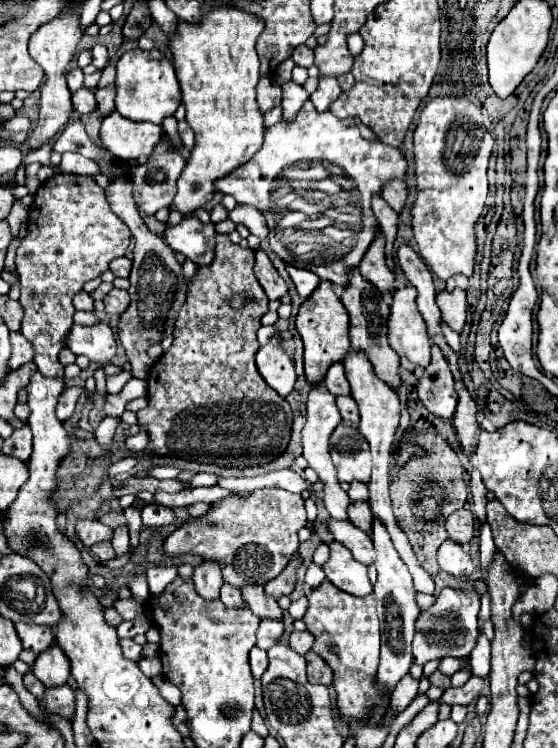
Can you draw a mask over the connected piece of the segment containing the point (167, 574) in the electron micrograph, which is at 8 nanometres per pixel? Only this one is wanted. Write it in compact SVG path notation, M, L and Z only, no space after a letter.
M174 566L170 568L152 568L146 572L146 580L148 580L148 586L150 586L150 596L152 598L158 598L166 586L176 578L178 570Z

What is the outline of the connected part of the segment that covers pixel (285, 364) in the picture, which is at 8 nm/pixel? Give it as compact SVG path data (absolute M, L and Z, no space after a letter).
M262 346L256 352L256 368L264 382L274 388L282 398L288 396L288 392L294 388L296 382L296 372L294 364L284 352L282 346Z

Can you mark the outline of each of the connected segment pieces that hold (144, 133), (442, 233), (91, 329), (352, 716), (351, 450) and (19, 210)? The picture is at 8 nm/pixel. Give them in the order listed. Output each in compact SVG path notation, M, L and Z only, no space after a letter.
M116 110L102 120L100 140L118 160L130 160L148 156L158 144L164 128L150 122L132 122L120 116Z
M436 96L424 106L414 130L416 200L412 204L412 230L422 258L440 280L458 272L472 276L474 224L486 202L486 168L492 146L494 140L484 130L480 108L470 98Z
M98 322L94 326L74 324L68 336L68 348L74 354L88 356L92 362L108 364L116 356L114 332L104 322Z
M324 580L320 586L312 588L308 592L308 610L304 614L304 622L306 622L306 630L314 634L314 646L312 650L332 668L334 672L334 688L338 694L338 708L344 716L344 722L354 724L360 718L370 718L372 724L378 724L380 718L386 712L388 700L380 698L378 688L374 686L374 678L376 678L376 670L378 670L378 650L380 650L380 626L378 626L378 616L376 614L376 596L368 594L364 598L356 598L350 596L338 588L334 588L334 584L330 584L330 580Z
M340 424L330 436L330 454L340 482L370 482L372 456L366 440L354 424Z
M16 198L7 217L13 238L18 236L21 224L28 221L28 215L29 210L21 204L20 198Z

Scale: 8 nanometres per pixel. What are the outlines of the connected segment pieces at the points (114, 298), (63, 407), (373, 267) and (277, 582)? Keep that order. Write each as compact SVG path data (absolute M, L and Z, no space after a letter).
M114 288L114 290L110 290L110 292L106 294L104 306L106 306L106 312L108 312L108 314L118 314L118 316L120 316L120 314L130 306L130 296L128 296L126 290Z
M70 386L70 388L64 388L64 392L60 394L60 400L58 400L58 406L56 406L56 416L60 422L68 420L76 408L76 402L82 394L82 388L80 386Z
M378 230L378 236L374 238L374 244L370 244L370 248L366 250L362 262L360 262L360 272L366 280L370 280L378 290L386 290L386 288L394 288L394 276L390 272L390 268L386 266L386 252L384 252L386 240L384 240L384 232Z
M294 554L290 564L284 568L284 572L266 584L266 596L274 596L278 600L280 596L290 594L294 588L294 570L298 568L298 564L300 564L300 556Z

